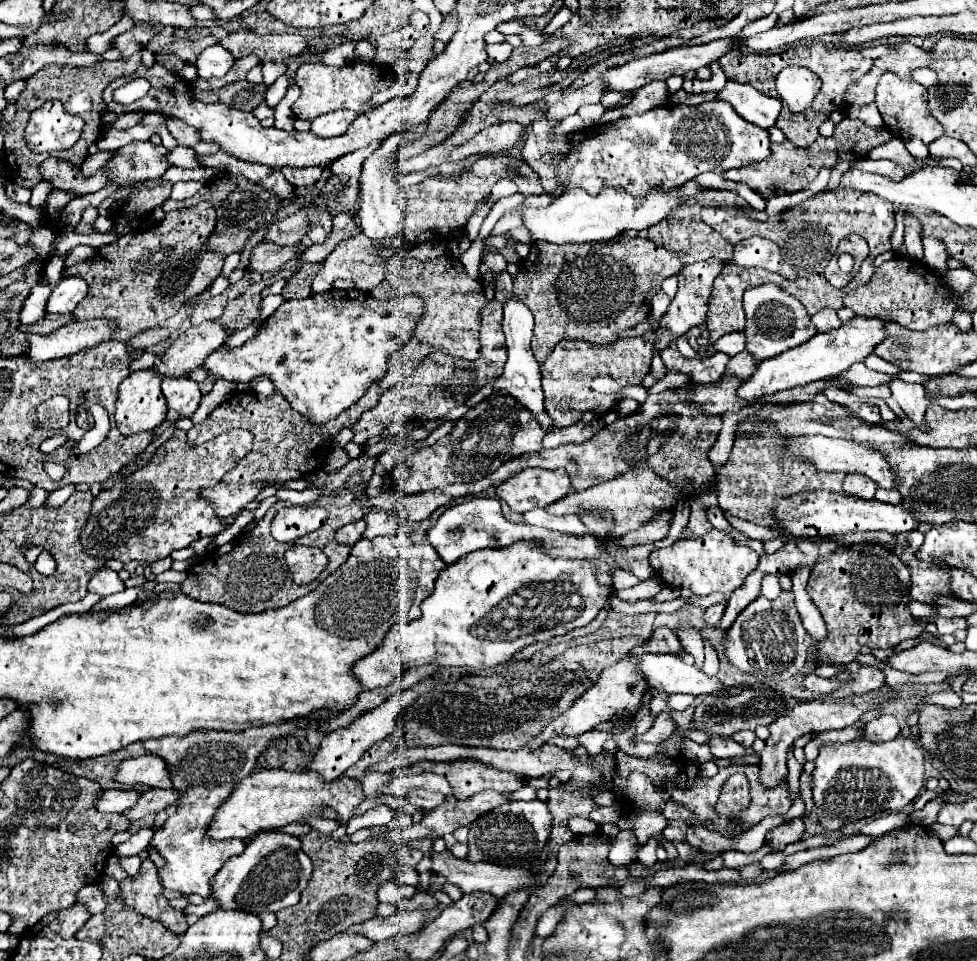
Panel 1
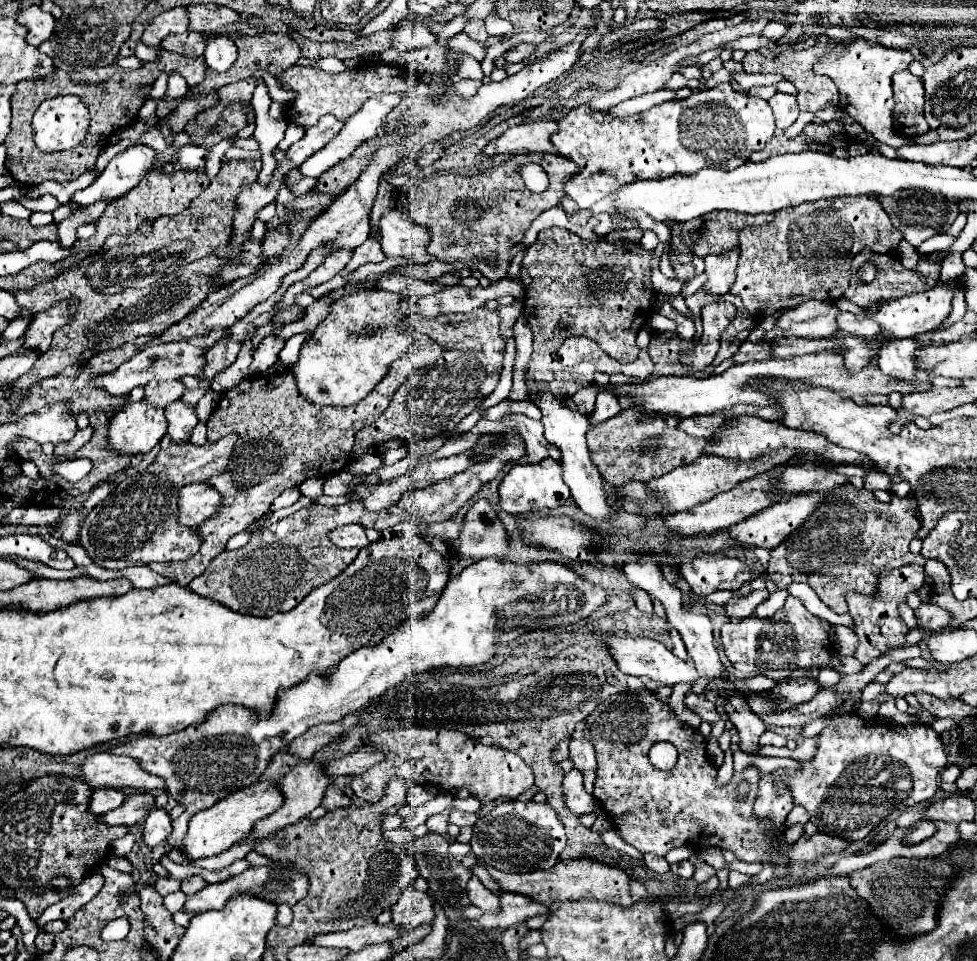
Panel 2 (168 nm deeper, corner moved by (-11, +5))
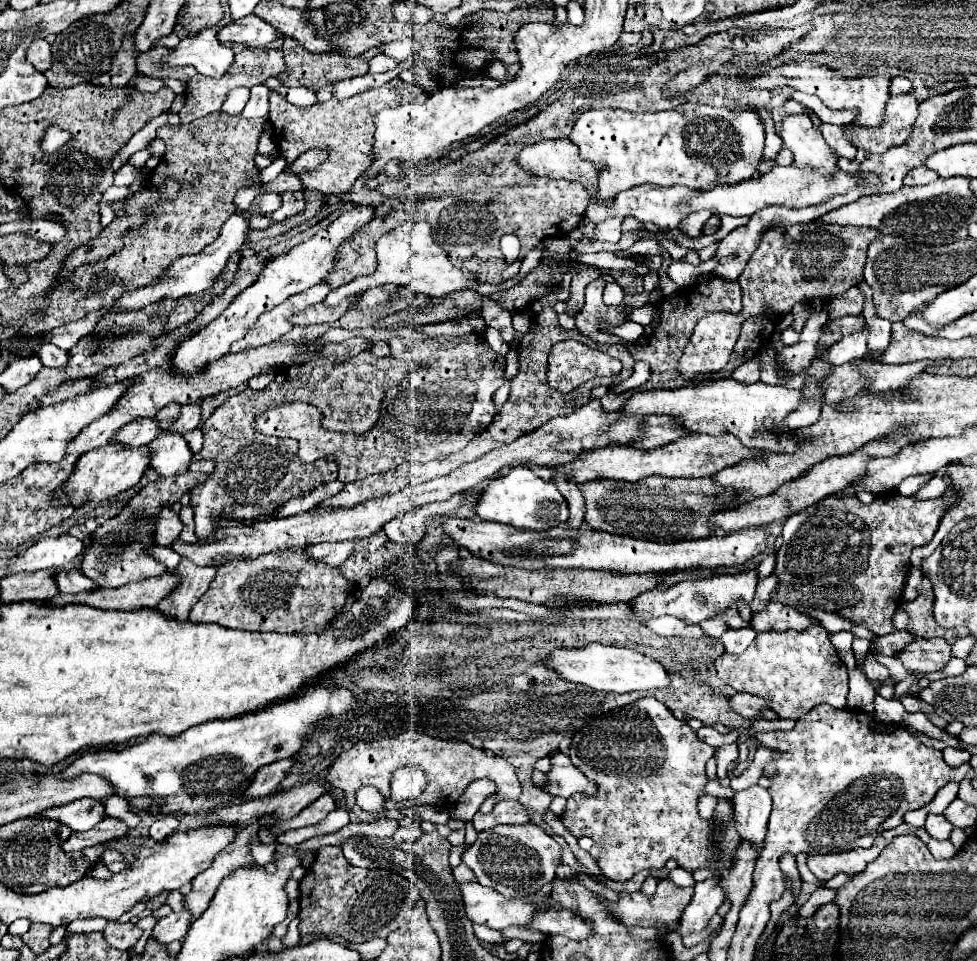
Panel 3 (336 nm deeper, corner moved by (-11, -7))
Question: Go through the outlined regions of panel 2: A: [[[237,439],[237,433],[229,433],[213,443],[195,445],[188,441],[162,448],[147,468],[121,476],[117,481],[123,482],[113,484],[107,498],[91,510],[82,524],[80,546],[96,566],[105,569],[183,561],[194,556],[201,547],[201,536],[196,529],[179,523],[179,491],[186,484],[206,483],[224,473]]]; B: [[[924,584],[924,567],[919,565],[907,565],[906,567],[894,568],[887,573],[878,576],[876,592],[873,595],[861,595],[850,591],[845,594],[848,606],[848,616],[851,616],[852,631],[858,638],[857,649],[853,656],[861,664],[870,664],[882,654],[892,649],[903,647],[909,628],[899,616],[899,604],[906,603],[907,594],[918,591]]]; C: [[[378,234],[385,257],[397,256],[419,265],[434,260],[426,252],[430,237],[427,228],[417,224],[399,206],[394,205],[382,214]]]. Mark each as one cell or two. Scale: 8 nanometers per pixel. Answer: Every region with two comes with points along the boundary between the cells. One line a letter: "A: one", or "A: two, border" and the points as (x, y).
A: one
B: one
C: one

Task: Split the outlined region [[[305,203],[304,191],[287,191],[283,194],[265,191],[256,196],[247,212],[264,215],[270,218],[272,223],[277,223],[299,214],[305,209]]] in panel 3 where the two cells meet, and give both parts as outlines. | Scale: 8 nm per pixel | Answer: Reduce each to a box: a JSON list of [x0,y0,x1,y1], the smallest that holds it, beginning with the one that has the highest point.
[[247,192,281,215],[264,191,305,223]]

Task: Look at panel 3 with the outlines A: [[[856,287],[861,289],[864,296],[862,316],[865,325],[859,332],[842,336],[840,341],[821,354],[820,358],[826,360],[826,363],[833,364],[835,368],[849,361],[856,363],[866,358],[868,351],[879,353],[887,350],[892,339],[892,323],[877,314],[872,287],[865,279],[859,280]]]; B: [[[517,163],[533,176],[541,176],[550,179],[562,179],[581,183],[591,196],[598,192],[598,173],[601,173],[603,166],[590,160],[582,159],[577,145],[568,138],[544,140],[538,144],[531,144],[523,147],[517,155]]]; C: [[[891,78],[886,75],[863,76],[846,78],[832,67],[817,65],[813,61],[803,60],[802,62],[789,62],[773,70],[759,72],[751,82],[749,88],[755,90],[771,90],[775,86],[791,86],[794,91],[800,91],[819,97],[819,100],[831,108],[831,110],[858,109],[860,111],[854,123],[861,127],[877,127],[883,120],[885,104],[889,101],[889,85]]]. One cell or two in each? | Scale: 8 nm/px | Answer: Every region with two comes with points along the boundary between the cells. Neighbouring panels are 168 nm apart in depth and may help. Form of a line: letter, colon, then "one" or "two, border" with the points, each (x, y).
A: two, border (866, 322), (869, 330), (866, 340), (868, 350)
B: one
C: one

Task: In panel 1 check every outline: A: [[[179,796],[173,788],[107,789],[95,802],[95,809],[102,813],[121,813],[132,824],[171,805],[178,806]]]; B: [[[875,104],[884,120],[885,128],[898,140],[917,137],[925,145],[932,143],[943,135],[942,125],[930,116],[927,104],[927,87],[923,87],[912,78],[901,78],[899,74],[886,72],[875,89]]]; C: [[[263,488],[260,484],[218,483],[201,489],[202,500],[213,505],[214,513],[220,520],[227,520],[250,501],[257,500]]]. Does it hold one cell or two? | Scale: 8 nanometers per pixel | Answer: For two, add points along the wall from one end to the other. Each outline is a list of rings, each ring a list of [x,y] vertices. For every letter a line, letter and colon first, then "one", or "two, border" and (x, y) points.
A: two, border (140, 791), (137, 799), (123, 814)
B: one
C: one

